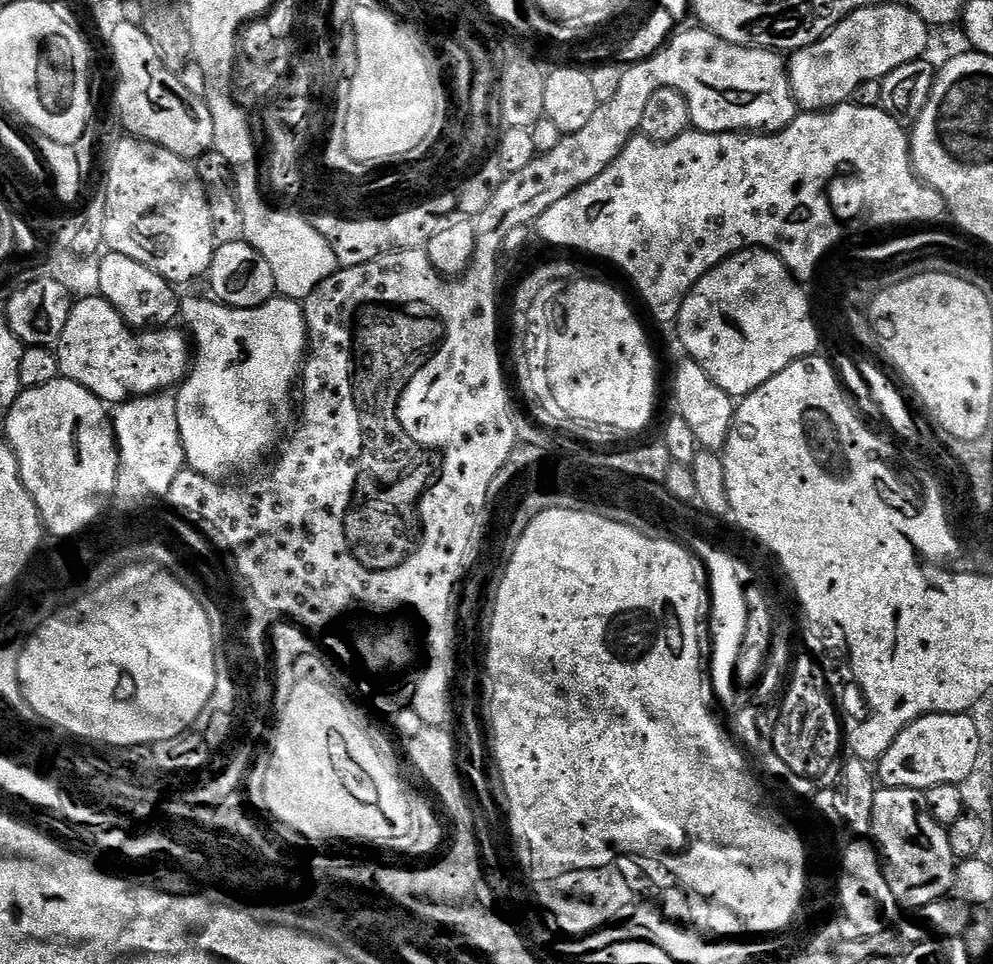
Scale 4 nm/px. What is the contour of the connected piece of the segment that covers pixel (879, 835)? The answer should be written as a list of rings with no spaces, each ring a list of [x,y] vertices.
[[[877,787],[870,833],[884,865],[884,877],[901,909],[930,906],[957,887],[958,861],[950,848],[948,828],[934,818],[927,795],[919,788]]]

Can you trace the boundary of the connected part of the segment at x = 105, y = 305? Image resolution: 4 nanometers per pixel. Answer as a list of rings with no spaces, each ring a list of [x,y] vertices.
[[[93,294],[85,300],[77,299],[70,318],[66,318],[66,330],[62,330],[62,338],[54,348],[60,360],[60,375],[86,386],[108,406],[175,389],[187,376],[194,355],[189,337],[177,328],[134,330],[103,296]]]

